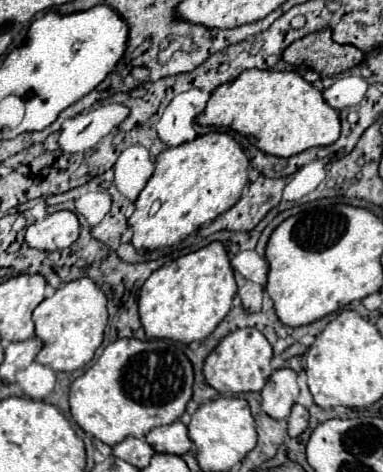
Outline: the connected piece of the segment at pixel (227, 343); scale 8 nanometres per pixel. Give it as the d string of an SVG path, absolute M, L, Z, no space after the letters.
M235 329L225 335L217 347L207 355L203 363L205 381L223 395L245 393L245 391L261 391L271 371L271 345L257 329Z

